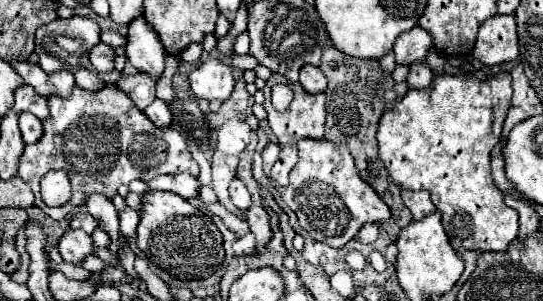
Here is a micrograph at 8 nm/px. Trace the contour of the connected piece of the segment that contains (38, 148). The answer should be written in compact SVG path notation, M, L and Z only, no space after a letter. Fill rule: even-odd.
M105 85L101 91L75 87L65 99L57 95L47 97L47 105L49 117L43 121L43 137L33 145L25 145L19 161L19 177L31 185L35 205L51 219L67 217L67 213L85 203L89 195L99 193L111 199L119 185L129 185L133 179L147 183L157 175L177 175L185 171L199 177L199 165L193 161L185 137L173 127L155 127L115 85ZM51 169L65 169L73 187L71 199L57 209L47 207L39 193L39 181Z

